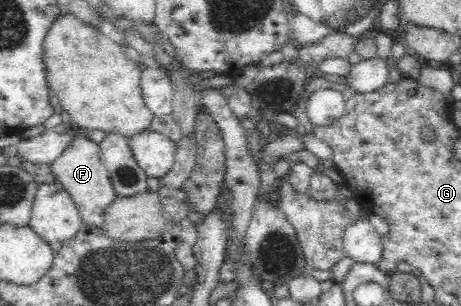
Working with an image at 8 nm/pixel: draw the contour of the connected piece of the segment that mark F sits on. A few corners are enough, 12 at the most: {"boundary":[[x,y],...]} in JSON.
{"boundary":[[89,132],[49,166],[82,223],[100,227],[116,195]]}

